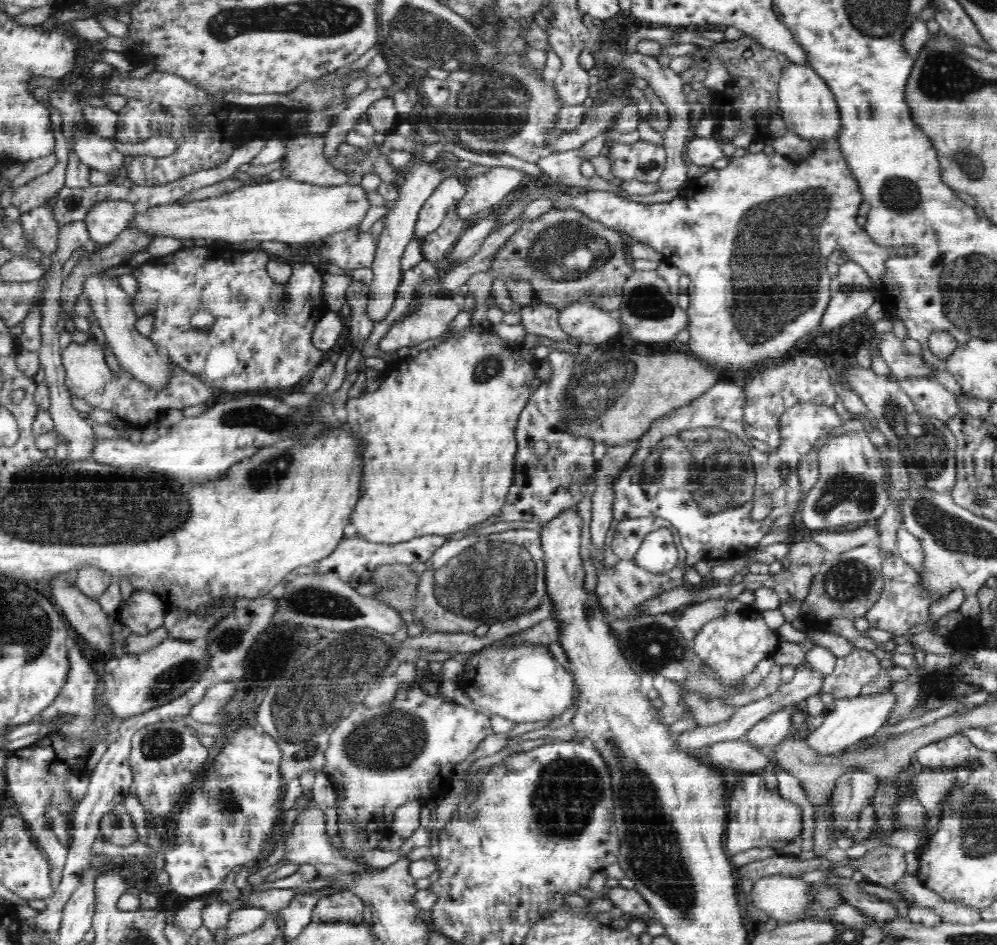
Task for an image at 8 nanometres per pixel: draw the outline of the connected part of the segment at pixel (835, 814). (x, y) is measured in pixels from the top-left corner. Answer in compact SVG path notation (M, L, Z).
M850 770L838 778L832 792L832 822L836 839L842 836L852 820L858 820L860 812L872 805L878 778L864 770Z

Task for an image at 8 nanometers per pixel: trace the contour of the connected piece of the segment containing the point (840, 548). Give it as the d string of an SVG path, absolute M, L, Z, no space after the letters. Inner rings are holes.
M876 522L864 523L863 526L851 531L835 532L835 530L828 529L812 531L808 540L822 546L827 553L824 560L828 560L836 555L848 552L850 548L863 546L872 539L878 539Z

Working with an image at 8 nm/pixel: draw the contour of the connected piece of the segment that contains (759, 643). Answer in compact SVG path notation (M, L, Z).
M726 612L706 622L702 630L694 636L692 645L701 660L718 672L722 684L734 688L742 684L742 680L756 668L760 660L774 656L781 640L777 631L766 625L762 614L756 616Z

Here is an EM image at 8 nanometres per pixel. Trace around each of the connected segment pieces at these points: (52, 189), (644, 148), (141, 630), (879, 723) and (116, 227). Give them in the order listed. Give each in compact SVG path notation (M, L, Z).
M52 107L52 132L56 136L56 165L15 190L11 197L11 205L18 208L22 214L39 207L49 198L54 197L65 185L65 171L68 164L70 148L62 132L61 111Z
M642 139L631 144L613 143L609 156L614 158L612 174L623 181L658 182L667 163L664 145Z
M149 592L132 593L128 601L122 601L118 620L130 627L133 633L144 635L163 626L163 604L156 595Z
M890 688L874 696L854 696L854 698L834 699L830 708L824 712L823 723L817 728L809 731L806 738L808 747L817 755L829 756L839 755L846 750L852 749L856 744L875 736L887 722L888 715L892 711L896 696Z
M127 200L97 201L85 215L89 240L98 247L110 244L122 231L128 230L137 210Z

